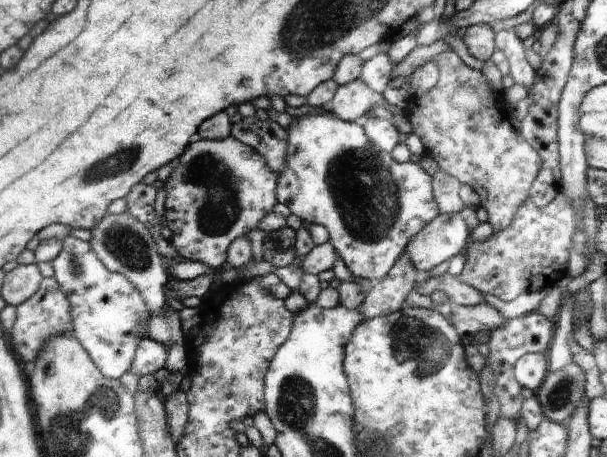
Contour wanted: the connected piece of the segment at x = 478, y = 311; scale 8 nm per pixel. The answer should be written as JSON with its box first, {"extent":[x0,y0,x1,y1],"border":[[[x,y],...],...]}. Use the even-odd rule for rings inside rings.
{"extent":[452,302,505,338],"border":[[[487,302],[475,306],[452,305],[453,327],[461,335],[469,335],[472,338],[480,331],[490,332],[492,329],[501,327],[505,321],[501,313]]]}

